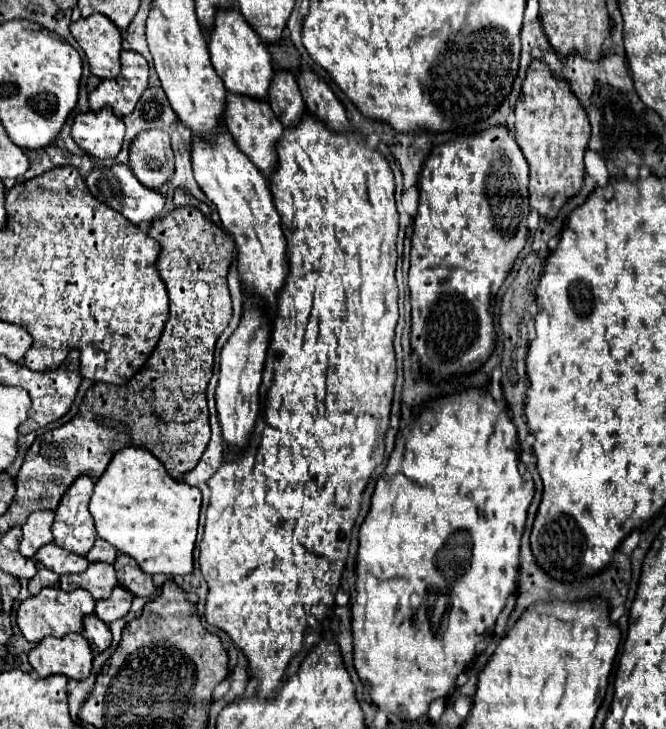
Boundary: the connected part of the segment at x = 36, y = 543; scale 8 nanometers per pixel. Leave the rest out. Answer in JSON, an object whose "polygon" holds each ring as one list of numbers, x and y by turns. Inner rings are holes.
{"polygon":[[35,511,29,515,27,523,23,525,23,541,19,545,23,557,33,557,37,549,53,541,51,525,53,525,53,511]]}

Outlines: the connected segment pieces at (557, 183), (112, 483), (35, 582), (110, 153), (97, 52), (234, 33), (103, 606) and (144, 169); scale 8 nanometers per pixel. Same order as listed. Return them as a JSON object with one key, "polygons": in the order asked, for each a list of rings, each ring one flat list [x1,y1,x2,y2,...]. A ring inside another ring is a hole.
{"polygons":[[[527,69,521,95,515,105,515,139,529,161,531,209,543,217,555,217,563,203,583,187,583,153,589,143,589,117,575,101,571,85,553,75,551,69]],[[125,447,123,451,115,453,115,457,111,459,107,471,95,481,95,491,93,491,93,497,91,497,91,503,89,503,89,513,95,519,97,535,101,539,109,541,111,545,115,545,117,551,131,555,137,561,137,565,145,573,149,573,149,575,157,575,157,573,165,573,165,575,189,575,193,571,193,549,195,549,195,537,197,537,197,525,199,525,199,509,201,509,201,491,197,487,191,487,187,483,179,483,179,481,171,479,169,473,163,469,161,461,153,453,149,453,147,449,143,449,143,447]],[[37,563,37,575,29,581,29,591,31,591,31,595,37,595,45,587,59,587,59,577,53,571,49,571]],[[111,107,103,111,87,111,75,115,71,137,73,141,91,157,113,159,121,151,125,135,125,125,119,117,113,115]],[[101,13,71,23,71,35,87,55,91,75,111,79,119,73,121,31]],[[217,9,215,23,209,31,209,55,227,91,241,93,247,97,257,97,257,99,267,97,269,81,273,77,271,57,261,37,251,29,251,25,247,25,247,21,243,21,243,15,237,9]],[[117,585,107,599,95,601,95,615,103,623,113,623,129,613,131,601,133,601,133,595,127,589,123,589,121,585]],[[143,131,129,147,129,167,149,189,159,189,173,177,173,151,165,131]]]}

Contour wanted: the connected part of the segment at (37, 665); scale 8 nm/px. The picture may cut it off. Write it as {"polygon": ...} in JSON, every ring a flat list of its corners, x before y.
{"polygon":[[69,633,61,639,45,637,29,651,29,663,39,677,65,675,69,679,87,679,91,673,93,651,81,633]]}

